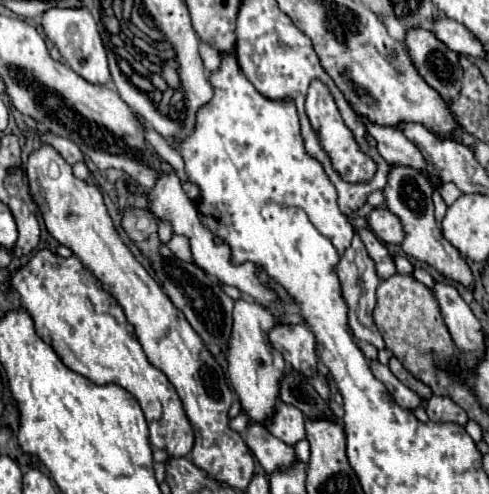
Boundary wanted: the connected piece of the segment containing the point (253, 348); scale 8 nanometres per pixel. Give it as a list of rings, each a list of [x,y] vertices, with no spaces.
[[[238,299],[234,303],[234,327],[232,327],[232,339],[230,339],[230,349],[228,349],[228,373],[234,385],[234,391],[242,403],[242,411],[250,415],[250,421],[264,423],[268,415],[272,415],[274,405],[278,401],[278,383],[284,375],[284,359],[282,353],[276,351],[268,335],[274,329],[276,319],[272,313],[246,299]]]

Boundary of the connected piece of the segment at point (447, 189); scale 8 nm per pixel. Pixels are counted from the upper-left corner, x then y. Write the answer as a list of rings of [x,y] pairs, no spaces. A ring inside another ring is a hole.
[[[444,183],[444,187],[440,187],[440,195],[446,201],[446,205],[452,205],[462,193],[460,193],[460,189],[454,183]]]

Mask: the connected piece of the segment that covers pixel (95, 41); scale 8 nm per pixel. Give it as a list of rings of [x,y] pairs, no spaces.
[[[50,9],[46,15],[42,15],[42,25],[50,41],[58,47],[60,55],[66,59],[66,63],[88,83],[94,85],[112,85],[112,75],[108,69],[106,51],[100,39],[100,33],[96,29],[96,23],[88,11],[82,9]]]

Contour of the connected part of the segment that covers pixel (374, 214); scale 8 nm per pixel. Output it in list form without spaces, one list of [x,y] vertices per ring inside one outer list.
[[[376,207],[368,215],[368,227],[376,233],[384,243],[402,243],[402,225],[396,215],[392,215],[386,207]]]

